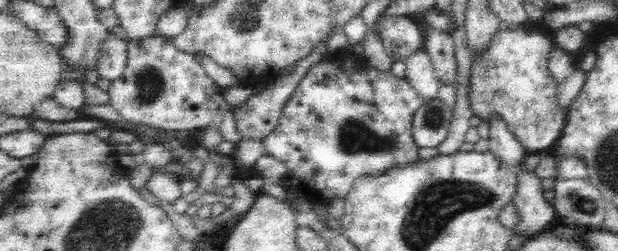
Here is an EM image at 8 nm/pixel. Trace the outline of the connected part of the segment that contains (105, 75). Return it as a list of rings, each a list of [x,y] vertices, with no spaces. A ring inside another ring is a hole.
[[[109,29],[99,42],[94,68],[100,78],[112,82],[122,75],[126,57],[127,40]]]

